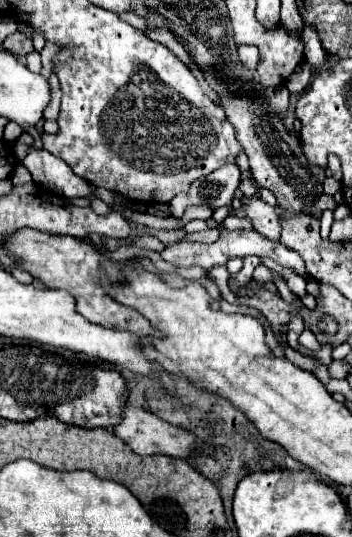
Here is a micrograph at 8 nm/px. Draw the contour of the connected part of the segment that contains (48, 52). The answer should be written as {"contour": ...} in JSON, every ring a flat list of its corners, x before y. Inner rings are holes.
{"contour":[[48,43,44,49,42,49,42,71,40,71,40,75,44,75,46,79,52,75,52,57,54,57,54,53,58,53,58,49,54,47,54,43]]}

